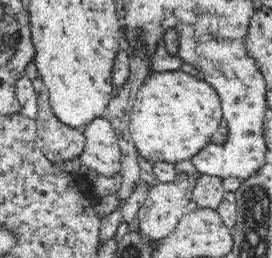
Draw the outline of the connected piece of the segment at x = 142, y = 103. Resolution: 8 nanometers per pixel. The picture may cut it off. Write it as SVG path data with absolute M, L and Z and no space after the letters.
M182 70L152 72L133 99L130 112L129 131L138 148L137 154L155 164L166 162L176 165L180 161L191 160L207 147L212 146L213 137L223 121L221 99L217 91L204 79L192 76Z

